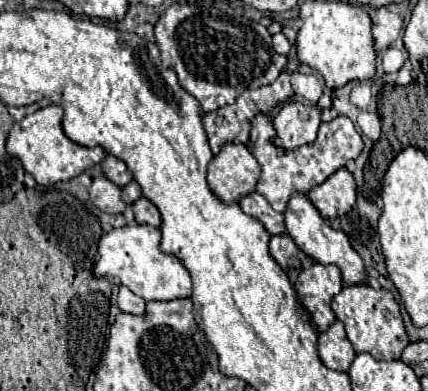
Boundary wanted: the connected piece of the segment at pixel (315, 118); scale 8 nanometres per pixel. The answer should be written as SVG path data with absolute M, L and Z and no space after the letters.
M284 102L280 112L274 116L276 128L276 144L294 150L302 144L310 144L316 140L316 132L320 126L320 106L308 106L302 102Z

